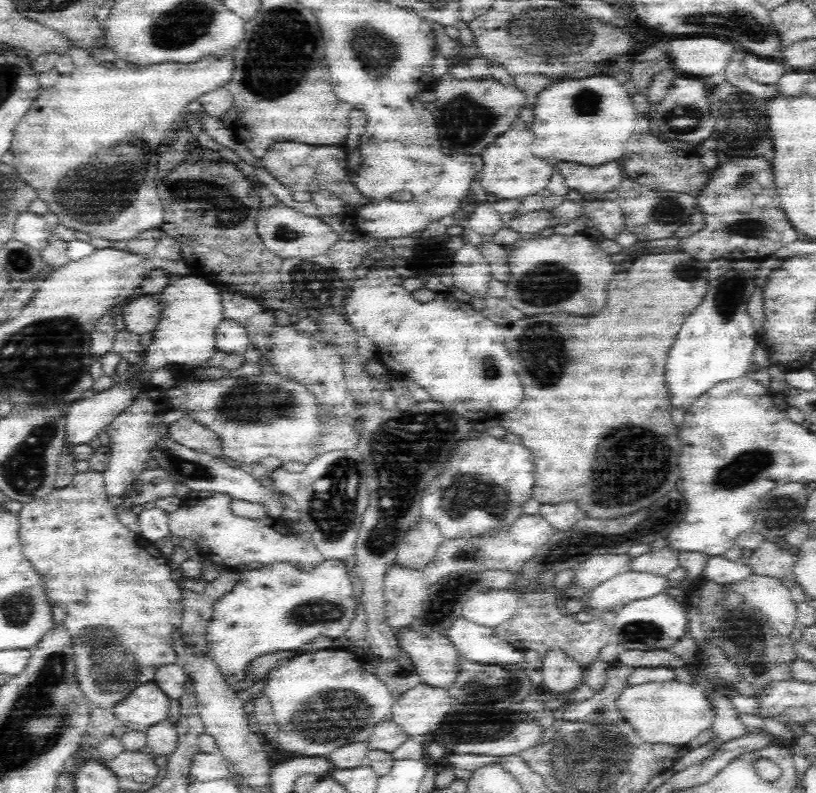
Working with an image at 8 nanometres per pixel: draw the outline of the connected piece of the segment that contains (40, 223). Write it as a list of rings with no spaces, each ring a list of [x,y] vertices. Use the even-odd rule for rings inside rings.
[[[26,211],[17,216],[13,226],[13,238],[41,251],[52,236],[53,229],[54,226],[43,215]]]

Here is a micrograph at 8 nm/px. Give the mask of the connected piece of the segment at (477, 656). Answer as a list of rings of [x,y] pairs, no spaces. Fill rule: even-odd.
[[[460,615],[454,619],[445,635],[453,642],[461,656],[478,664],[520,666],[526,668],[524,652],[510,646],[496,636],[490,627],[483,627]]]

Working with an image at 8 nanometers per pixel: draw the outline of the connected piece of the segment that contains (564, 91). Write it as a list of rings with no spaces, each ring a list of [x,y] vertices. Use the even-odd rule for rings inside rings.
[[[594,76],[582,78],[582,80],[564,80],[547,86],[535,97],[534,122],[530,124],[534,132],[534,144],[532,152],[534,156],[548,160],[562,160],[562,162],[578,162],[588,166],[600,166],[612,161],[618,161],[624,154],[624,146],[629,138],[632,138],[637,130],[638,115],[630,110],[630,94],[624,90],[624,86],[608,76]]]

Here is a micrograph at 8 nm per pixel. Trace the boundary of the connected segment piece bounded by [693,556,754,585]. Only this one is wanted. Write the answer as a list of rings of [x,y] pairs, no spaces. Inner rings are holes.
[[[713,556],[709,557],[704,570],[696,577],[693,581],[697,578],[702,578],[703,580],[707,580],[708,582],[715,582],[719,585],[729,585],[734,584],[735,582],[740,582],[743,578],[747,576],[754,575],[751,572],[751,568],[749,565],[743,565],[738,561],[729,560],[721,556]]]

